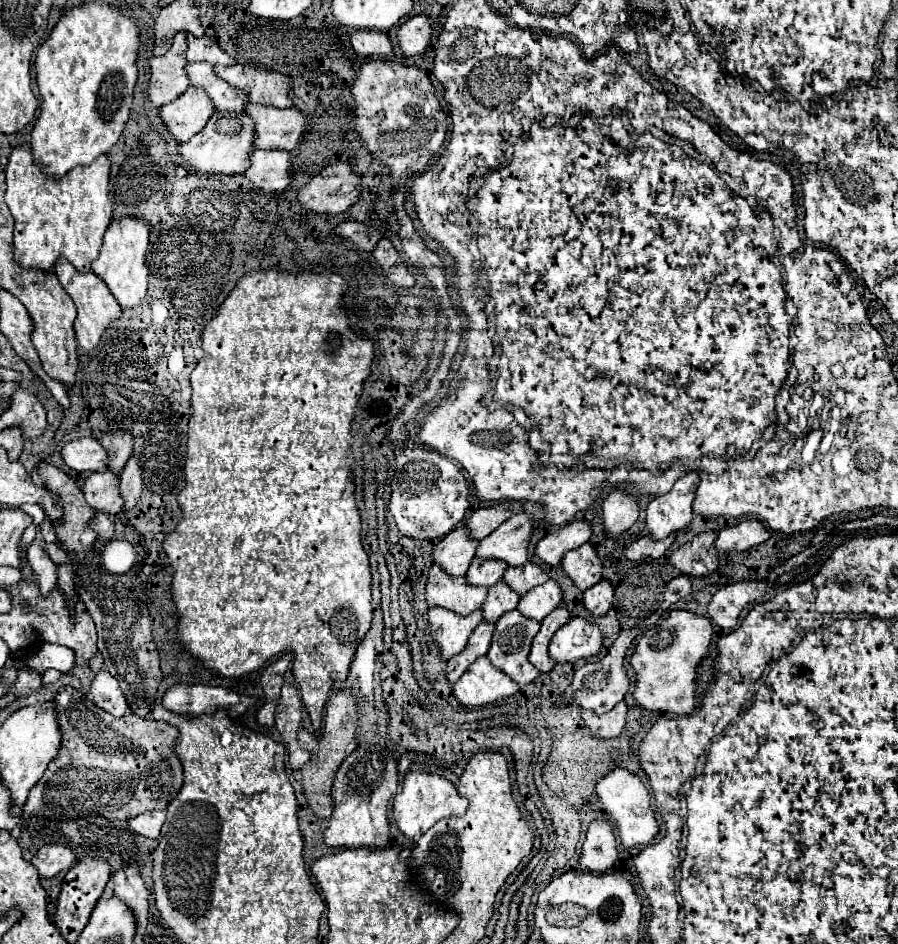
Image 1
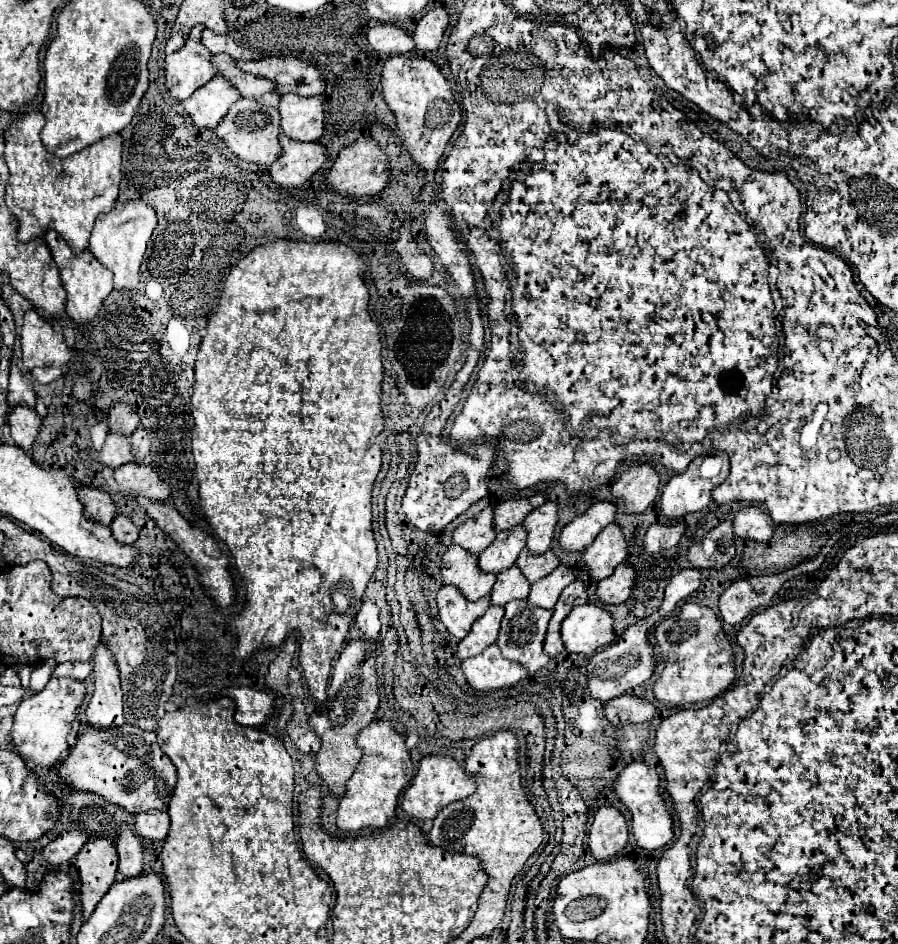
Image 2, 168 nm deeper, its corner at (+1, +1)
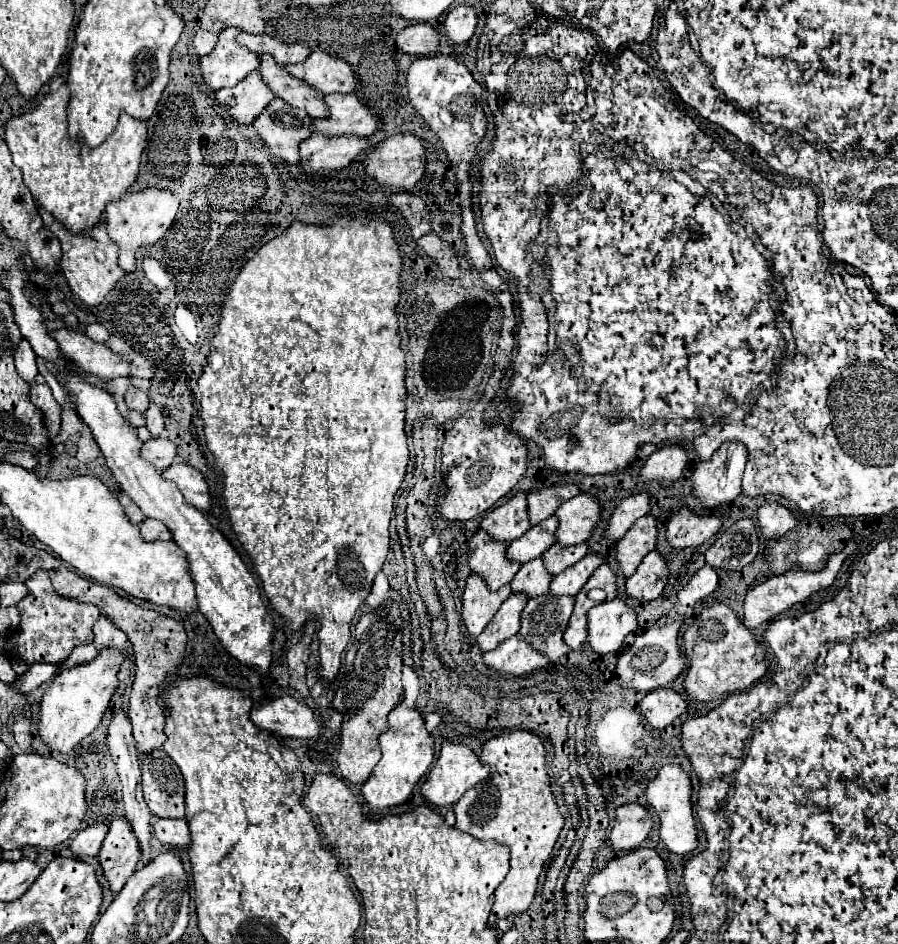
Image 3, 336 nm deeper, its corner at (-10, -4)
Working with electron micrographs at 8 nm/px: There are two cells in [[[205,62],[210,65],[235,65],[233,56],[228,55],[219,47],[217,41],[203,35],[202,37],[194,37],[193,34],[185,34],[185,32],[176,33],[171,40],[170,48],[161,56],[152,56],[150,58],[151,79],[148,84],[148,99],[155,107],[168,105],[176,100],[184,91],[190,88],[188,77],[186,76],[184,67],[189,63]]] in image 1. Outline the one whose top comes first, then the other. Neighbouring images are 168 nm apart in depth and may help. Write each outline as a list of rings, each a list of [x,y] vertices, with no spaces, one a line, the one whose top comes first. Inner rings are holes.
[[[185,32],[176,33],[170,48],[161,56],[150,58],[151,79],[148,84],[148,99],[155,107],[168,105],[190,88],[184,67],[186,50]]]
[[[186,34],[186,44],[184,55],[187,64],[198,62],[205,62],[214,66],[231,66],[236,64],[233,56],[225,53],[219,47],[217,41],[212,37],[208,37],[208,35],[194,37],[193,34]]]

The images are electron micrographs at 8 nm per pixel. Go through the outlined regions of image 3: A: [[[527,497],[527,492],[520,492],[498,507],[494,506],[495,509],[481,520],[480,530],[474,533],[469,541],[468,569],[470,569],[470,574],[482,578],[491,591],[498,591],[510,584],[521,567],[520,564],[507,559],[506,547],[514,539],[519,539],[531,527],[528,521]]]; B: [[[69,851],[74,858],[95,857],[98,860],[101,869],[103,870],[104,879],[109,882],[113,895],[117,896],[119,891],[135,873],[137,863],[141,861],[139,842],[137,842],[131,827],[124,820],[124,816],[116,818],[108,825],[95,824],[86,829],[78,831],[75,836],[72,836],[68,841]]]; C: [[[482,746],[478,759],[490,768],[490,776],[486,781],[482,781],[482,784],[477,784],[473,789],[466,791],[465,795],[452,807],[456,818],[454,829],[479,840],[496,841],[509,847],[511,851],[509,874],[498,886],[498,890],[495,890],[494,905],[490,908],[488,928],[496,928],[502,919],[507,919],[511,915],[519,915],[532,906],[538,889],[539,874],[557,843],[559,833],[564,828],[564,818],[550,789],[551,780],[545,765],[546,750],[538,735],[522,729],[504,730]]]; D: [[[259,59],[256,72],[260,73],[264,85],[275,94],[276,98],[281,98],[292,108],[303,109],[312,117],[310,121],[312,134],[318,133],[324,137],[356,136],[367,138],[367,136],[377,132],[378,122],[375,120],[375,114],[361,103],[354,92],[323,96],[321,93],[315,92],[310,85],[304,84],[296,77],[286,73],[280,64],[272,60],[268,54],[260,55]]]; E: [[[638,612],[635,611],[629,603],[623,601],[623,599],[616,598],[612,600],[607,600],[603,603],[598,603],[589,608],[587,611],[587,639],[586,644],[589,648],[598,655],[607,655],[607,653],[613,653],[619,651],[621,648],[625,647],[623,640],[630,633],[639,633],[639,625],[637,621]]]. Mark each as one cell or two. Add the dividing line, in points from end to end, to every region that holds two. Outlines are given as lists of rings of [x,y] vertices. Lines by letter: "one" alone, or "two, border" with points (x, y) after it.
A: two, border (479, 530), (483, 531), (492, 540), (501, 541), (506, 544)
B: two, border (108, 826), (102, 841), (97, 855)
C: one
D: two, border (324, 96), (322, 101), (327, 113), (323, 116), (312, 118)
E: one

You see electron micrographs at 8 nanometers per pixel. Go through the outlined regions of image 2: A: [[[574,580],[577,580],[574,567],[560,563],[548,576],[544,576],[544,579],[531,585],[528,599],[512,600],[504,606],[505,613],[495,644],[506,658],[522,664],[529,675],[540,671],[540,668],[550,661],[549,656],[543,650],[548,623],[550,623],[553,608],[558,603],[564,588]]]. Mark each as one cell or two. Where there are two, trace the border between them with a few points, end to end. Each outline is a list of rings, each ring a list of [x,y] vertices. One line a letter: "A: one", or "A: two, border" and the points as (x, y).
A: two, border (527, 599), (540, 607), (552, 609)

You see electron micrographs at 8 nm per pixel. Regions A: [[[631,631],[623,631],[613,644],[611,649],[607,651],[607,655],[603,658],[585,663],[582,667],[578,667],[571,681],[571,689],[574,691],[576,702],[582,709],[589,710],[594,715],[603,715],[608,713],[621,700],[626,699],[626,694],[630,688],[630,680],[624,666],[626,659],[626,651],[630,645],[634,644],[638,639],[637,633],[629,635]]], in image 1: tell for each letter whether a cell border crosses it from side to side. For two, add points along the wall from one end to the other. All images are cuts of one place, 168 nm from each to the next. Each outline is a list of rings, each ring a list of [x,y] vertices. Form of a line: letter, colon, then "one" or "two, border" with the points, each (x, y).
A: one

